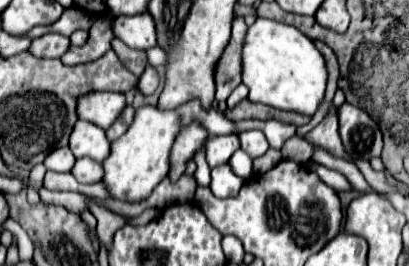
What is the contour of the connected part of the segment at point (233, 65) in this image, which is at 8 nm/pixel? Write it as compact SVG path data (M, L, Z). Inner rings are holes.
M242 16L232 20L232 38L222 54L218 68L215 70L215 99L218 102L227 100L230 92L242 82L242 38L246 34L246 24Z

